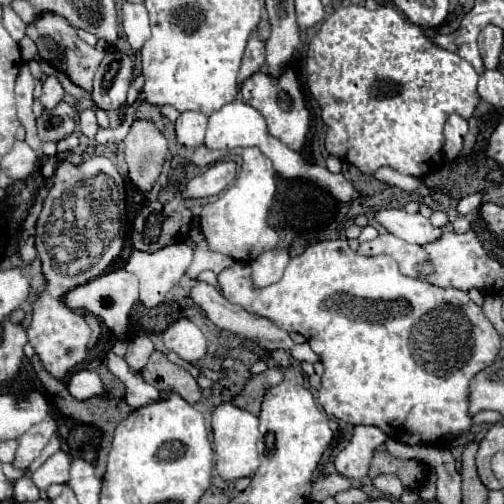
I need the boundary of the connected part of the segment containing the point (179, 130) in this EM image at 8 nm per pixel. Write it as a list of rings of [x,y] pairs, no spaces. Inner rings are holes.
[[[184,111],[176,119],[176,137],[186,147],[198,147],[204,143],[208,115],[196,111]]]

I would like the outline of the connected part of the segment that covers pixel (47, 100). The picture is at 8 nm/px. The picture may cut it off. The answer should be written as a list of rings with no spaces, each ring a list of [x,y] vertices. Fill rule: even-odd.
[[[54,75],[46,77],[44,89],[42,89],[42,97],[40,97],[42,105],[44,105],[46,109],[54,109],[54,107],[62,101],[62,97],[64,97],[64,89],[62,89],[60,81],[58,81]]]

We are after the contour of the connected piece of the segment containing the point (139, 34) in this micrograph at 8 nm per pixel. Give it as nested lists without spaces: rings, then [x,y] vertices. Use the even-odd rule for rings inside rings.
[[[128,3],[122,5],[122,27],[128,37],[128,43],[134,51],[138,51],[144,41],[150,37],[150,23],[148,23],[148,11],[142,3]]]

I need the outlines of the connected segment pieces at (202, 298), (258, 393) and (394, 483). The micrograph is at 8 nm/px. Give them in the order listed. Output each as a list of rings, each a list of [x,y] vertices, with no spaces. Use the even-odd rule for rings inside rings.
[[[198,281],[198,283],[192,287],[192,291],[190,291],[190,299],[192,299],[192,301],[206,313],[206,317],[208,317],[218,329],[222,329],[222,331],[230,331],[230,333],[234,333],[234,335],[238,335],[238,337],[242,337],[242,339],[250,339],[250,341],[258,343],[262,349],[266,349],[266,351],[276,351],[276,349],[290,351],[290,355],[292,355],[296,361],[300,361],[300,363],[302,363],[302,361],[310,361],[310,363],[316,363],[316,361],[318,361],[316,353],[312,353],[312,349],[310,349],[308,343],[294,345],[292,339],[290,339],[290,335],[288,335],[286,331],[274,327],[274,325],[272,325],[268,319],[264,319],[264,317],[256,317],[256,315],[248,313],[248,311],[242,309],[240,305],[232,305],[230,301],[226,301],[226,299],[222,297],[222,293],[220,293],[218,289],[216,289],[214,285],[210,285],[210,283]]]
[[[268,369],[268,371],[264,371],[264,373],[254,375],[254,377],[246,383],[246,387],[242,389],[242,393],[240,393],[232,403],[234,403],[236,407],[240,407],[240,409],[248,409],[250,413],[258,415],[264,393],[266,393],[270,387],[278,385],[278,383],[282,381],[282,377],[284,377],[284,375],[282,375],[280,369]]]
[[[380,475],[380,477],[376,477],[374,487],[380,489],[384,495],[396,497],[396,499],[402,495],[402,489],[404,489],[402,481],[396,475]]]

